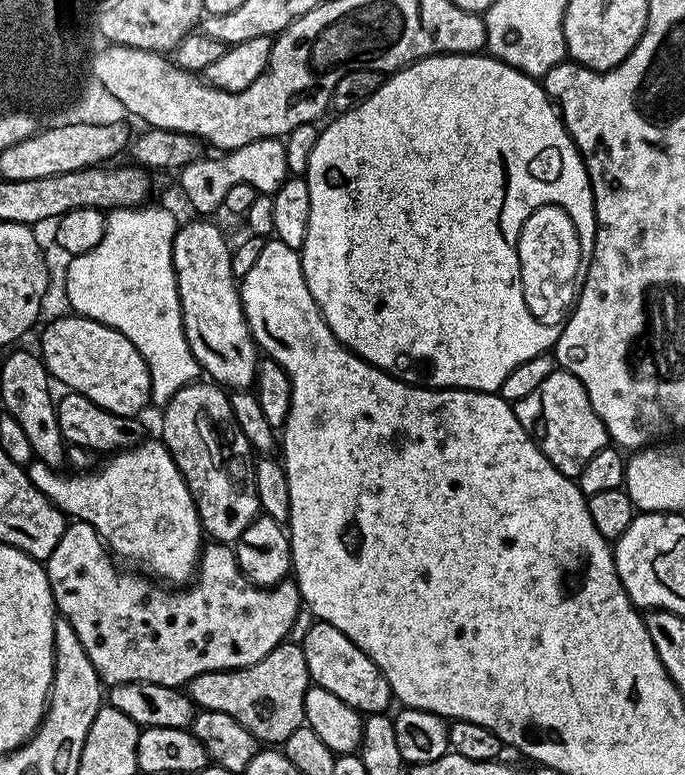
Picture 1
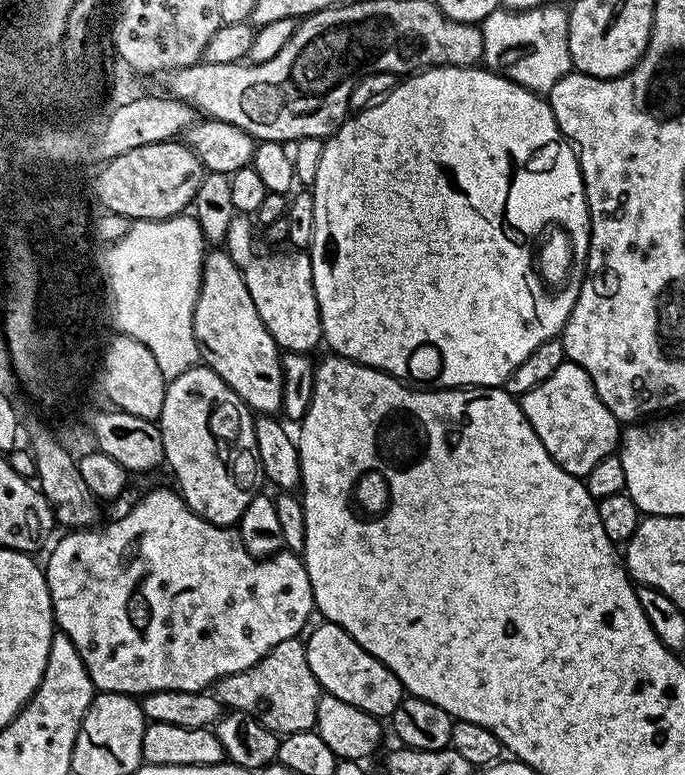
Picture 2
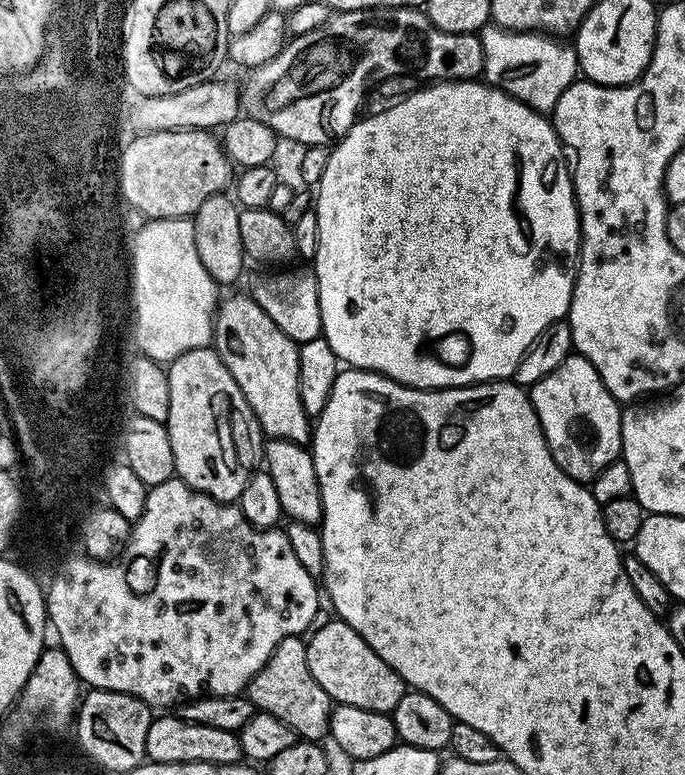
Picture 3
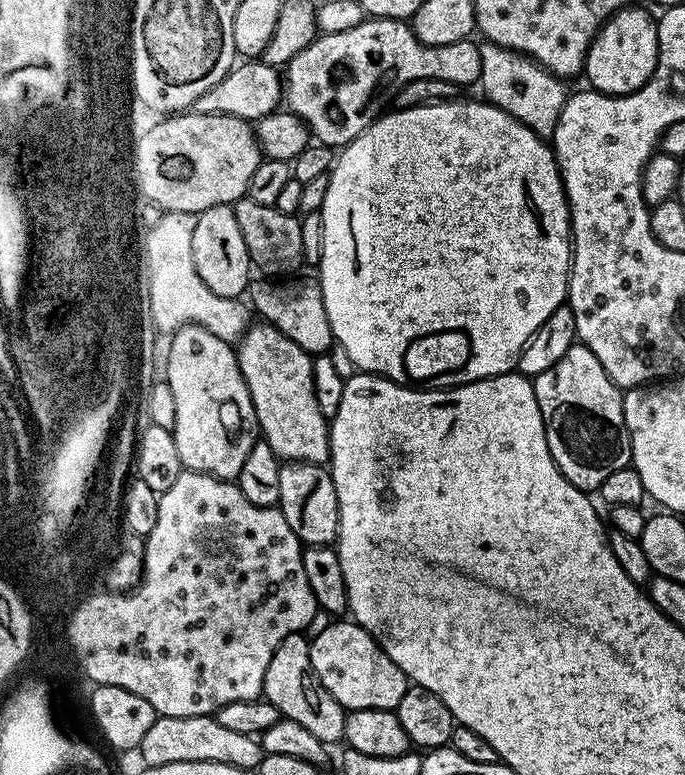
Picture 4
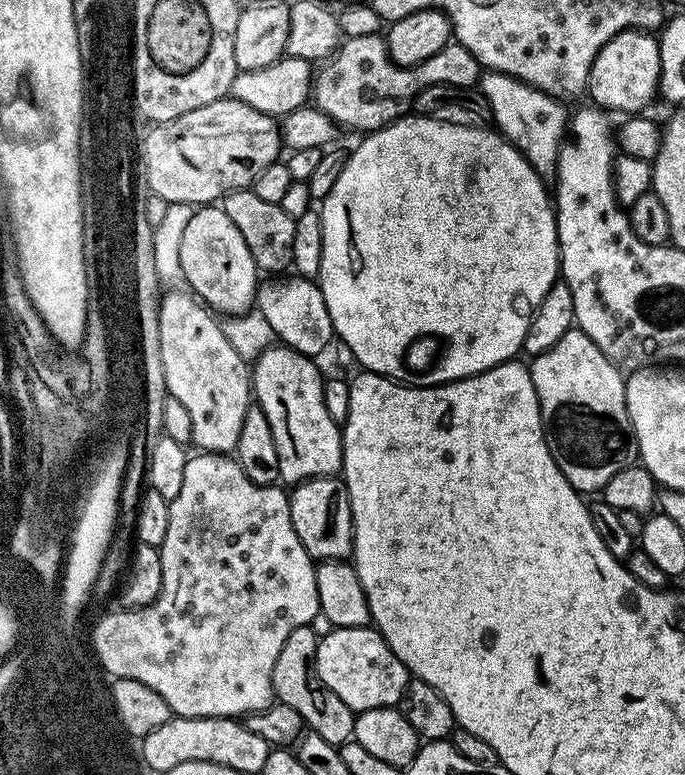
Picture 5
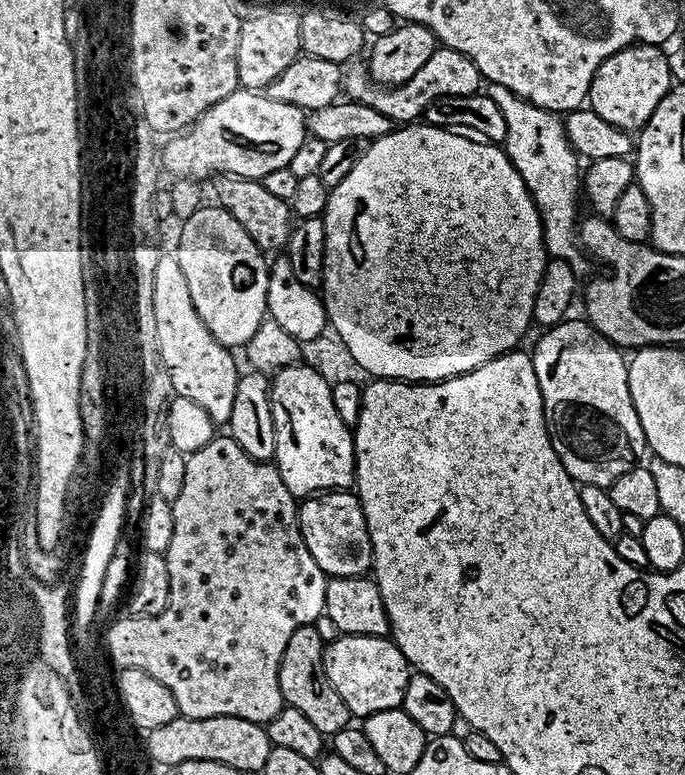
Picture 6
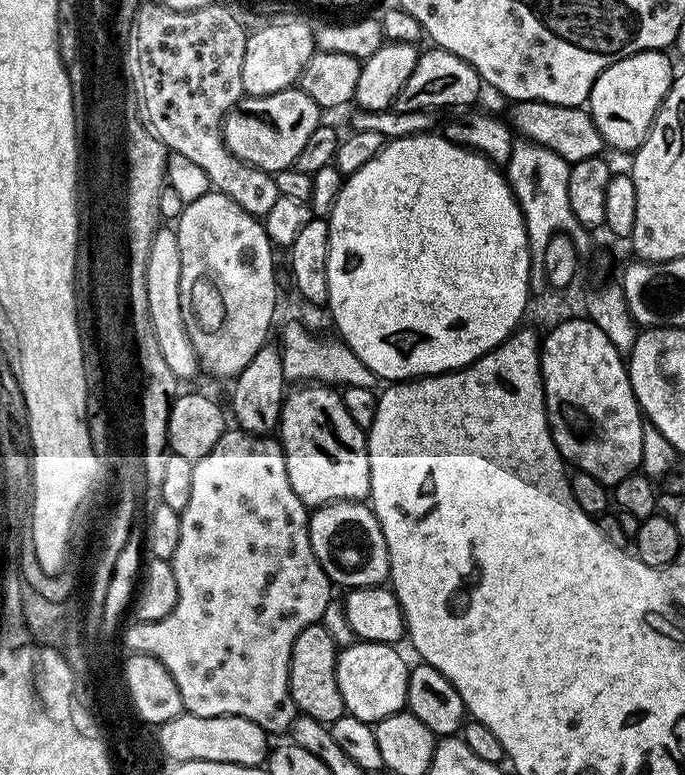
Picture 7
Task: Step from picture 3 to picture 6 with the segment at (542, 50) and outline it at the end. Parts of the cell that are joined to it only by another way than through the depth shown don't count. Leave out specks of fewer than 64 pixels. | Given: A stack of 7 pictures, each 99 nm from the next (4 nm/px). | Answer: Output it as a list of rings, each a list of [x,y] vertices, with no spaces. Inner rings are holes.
[[[488,84],[486,94],[498,102],[498,110],[502,110],[502,118],[506,118],[506,138],[502,150],[508,155],[508,163],[518,170],[522,182],[526,182],[527,199],[536,203],[534,211],[542,222],[545,253],[565,260],[577,277],[587,277],[590,260],[578,239],[576,216],[576,196],[578,200],[582,192],[582,164],[564,132],[564,120],[555,112],[515,96],[506,90],[506,86]]]

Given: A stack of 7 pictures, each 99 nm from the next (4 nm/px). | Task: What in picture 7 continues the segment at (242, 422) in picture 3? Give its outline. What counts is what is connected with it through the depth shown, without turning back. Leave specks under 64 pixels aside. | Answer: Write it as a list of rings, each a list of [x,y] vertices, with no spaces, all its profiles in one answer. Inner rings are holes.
[[[160,226],[154,234],[146,262],[146,298],[150,298],[150,318],[154,322],[154,334],[158,338],[158,350],[166,360],[166,366],[181,381],[188,380],[198,369],[196,352],[188,332],[184,328],[182,306],[180,305],[180,279],[182,258],[178,250],[178,238],[171,227]]]

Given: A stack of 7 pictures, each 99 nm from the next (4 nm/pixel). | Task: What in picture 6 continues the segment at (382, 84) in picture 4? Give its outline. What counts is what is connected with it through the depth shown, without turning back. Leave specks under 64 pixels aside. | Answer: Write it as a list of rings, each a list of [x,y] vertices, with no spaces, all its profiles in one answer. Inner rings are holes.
[[[443,46],[437,47],[436,52],[426,58],[426,66],[422,66],[422,70],[418,70],[418,74],[414,74],[414,78],[404,84],[381,86],[373,81],[372,75],[364,66],[352,68],[349,72],[347,69],[342,76],[342,92],[347,99],[372,106],[374,110],[378,110],[378,114],[386,114],[386,118],[393,122],[415,121],[424,108],[430,106],[430,102],[443,96],[477,95],[481,91],[480,84],[482,88],[482,77],[474,62],[470,62],[466,54]]]

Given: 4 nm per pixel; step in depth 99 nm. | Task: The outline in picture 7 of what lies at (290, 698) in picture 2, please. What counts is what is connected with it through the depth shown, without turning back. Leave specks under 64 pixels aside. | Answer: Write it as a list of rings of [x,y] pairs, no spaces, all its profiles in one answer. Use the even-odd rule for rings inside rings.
[[[320,622],[306,626],[306,630],[302,630],[302,634],[298,634],[298,638],[294,638],[294,650],[290,650],[290,694],[292,701],[296,703],[297,713],[329,726],[346,714],[342,702],[342,690],[338,690],[337,655],[338,645],[334,642],[334,638],[330,638],[330,630],[326,630],[323,623]]]

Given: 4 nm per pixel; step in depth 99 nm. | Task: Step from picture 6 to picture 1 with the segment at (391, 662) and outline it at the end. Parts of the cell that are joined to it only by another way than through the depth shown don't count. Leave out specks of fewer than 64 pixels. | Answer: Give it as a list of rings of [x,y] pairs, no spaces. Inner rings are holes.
[[[316,622],[306,634],[302,647],[306,654],[306,666],[311,683],[317,688],[330,690],[342,702],[346,702],[361,714],[387,713],[388,703],[394,697],[382,670],[359,648],[353,640],[346,638],[342,630],[323,622]]]

